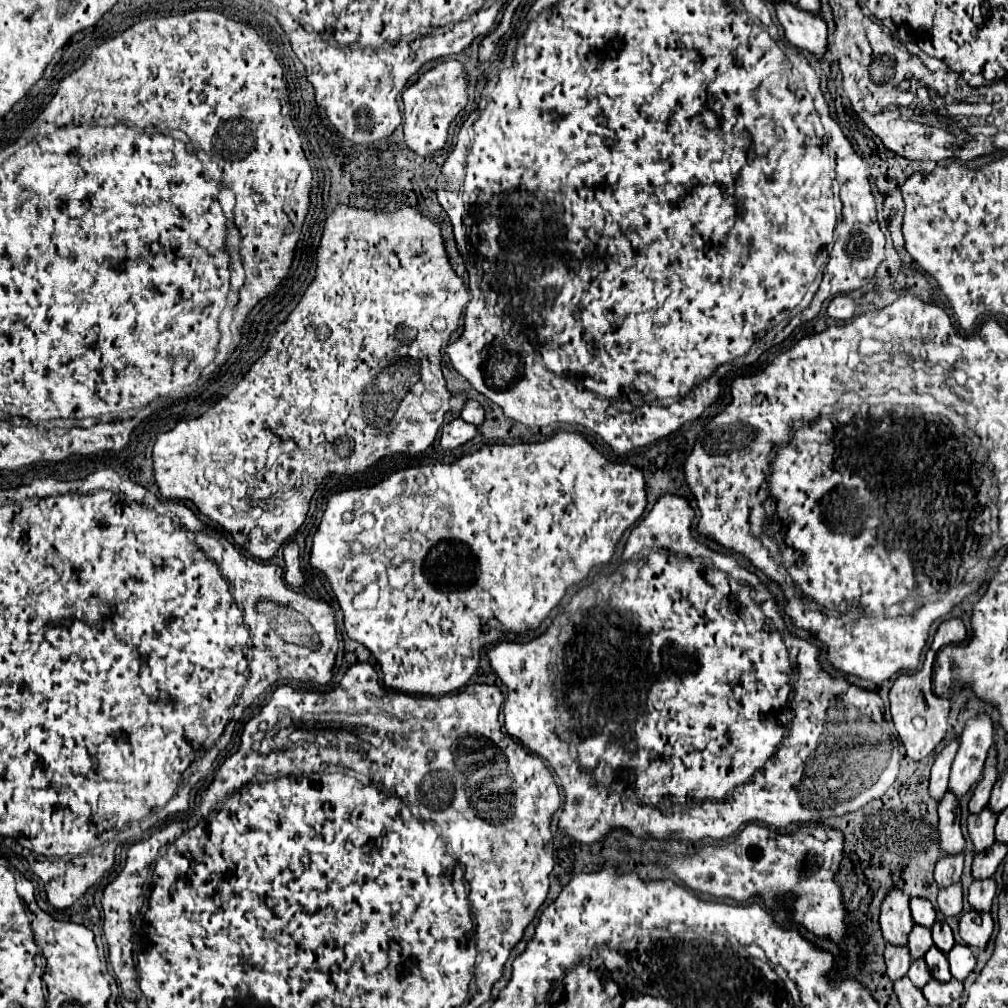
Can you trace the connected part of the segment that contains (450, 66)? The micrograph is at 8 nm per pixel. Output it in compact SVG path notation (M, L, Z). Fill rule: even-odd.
M445 60L429 72L421 74L415 84L403 92L403 128L405 144L419 156L429 156L443 150L447 142L449 124L467 106L467 72L459 60Z

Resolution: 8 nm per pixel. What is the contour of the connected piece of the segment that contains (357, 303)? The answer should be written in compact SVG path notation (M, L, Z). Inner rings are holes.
M401 202L395 208L391 208L391 212L389 210L381 212L381 210L367 210L367 208L339 204L333 210L333 214L327 218L323 228L323 236L317 248L315 280L309 284L307 292L303 294L295 310L287 316L287 320L277 326L265 354L247 370L247 374L233 386L233 390L223 400L219 400L209 412L194 419L180 420L172 430L157 435L153 446L153 472L155 472L155 482L161 496L171 500L191 500L197 506L197 510L209 522L221 526L223 532L229 534L237 546L241 546L245 552L259 558L261 562L271 560L277 554L277 550L287 542L287 538L291 538L303 524L311 498L325 476L359 474L383 458L389 458L393 454L423 454L433 444L439 432L439 426L443 424L443 416L449 410L449 396L451 396L449 390L445 388L445 378L441 372L443 368L441 348L449 344L449 338L459 328L459 318L467 302L469 302L469 290L465 288L463 280L455 274L453 266L449 264L449 256L445 250L445 240L441 236L439 224L433 222L429 216L421 214L419 208L415 208L413 204ZM273 500L279 504L283 502L285 510L273 510Z

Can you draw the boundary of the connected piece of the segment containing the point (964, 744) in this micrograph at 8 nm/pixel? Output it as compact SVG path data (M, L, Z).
M989 716L973 718L965 724L959 736L959 750L949 774L949 790L957 798L969 792L969 788L979 782L983 766L993 746L993 720Z

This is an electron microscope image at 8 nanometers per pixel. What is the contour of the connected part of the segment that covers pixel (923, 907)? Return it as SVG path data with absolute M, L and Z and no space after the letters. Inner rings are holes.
M911 898L911 912L913 912L915 924L925 928L931 928L935 924L935 908L923 898Z

